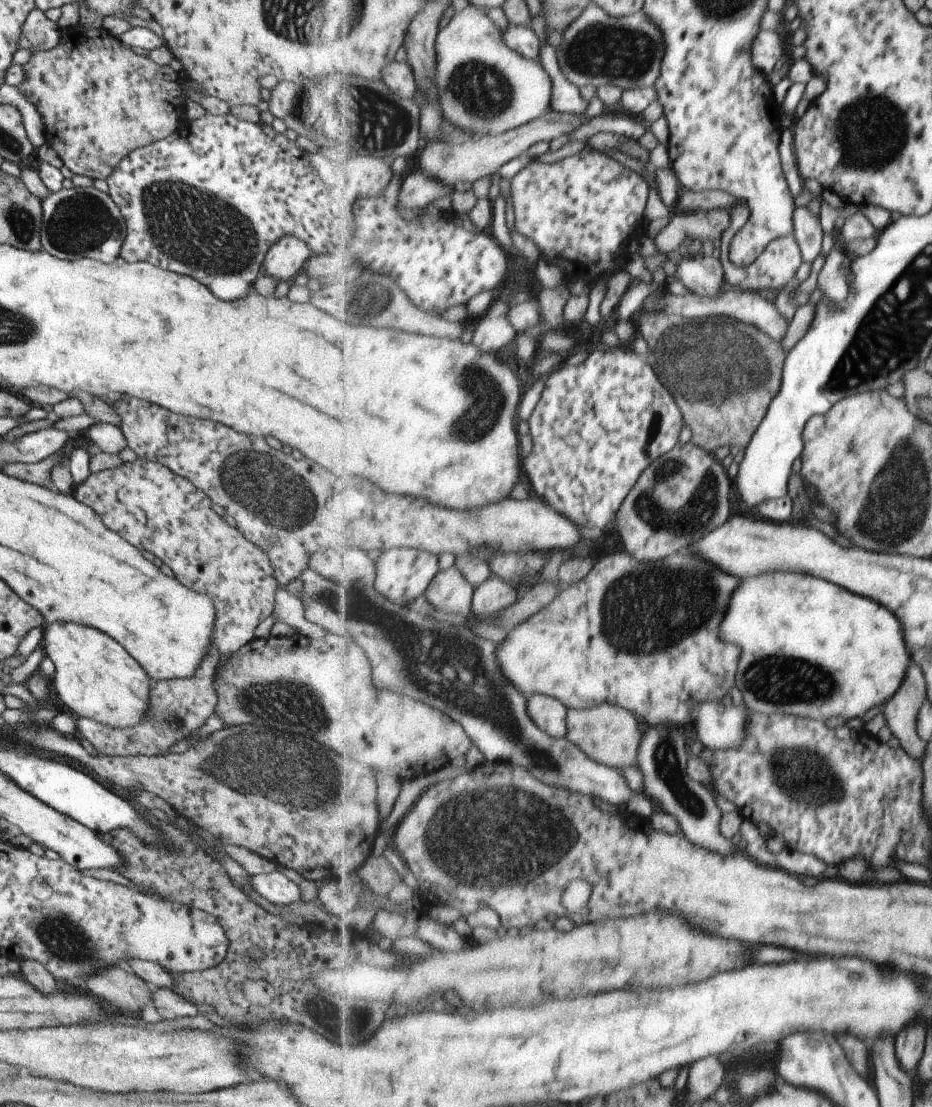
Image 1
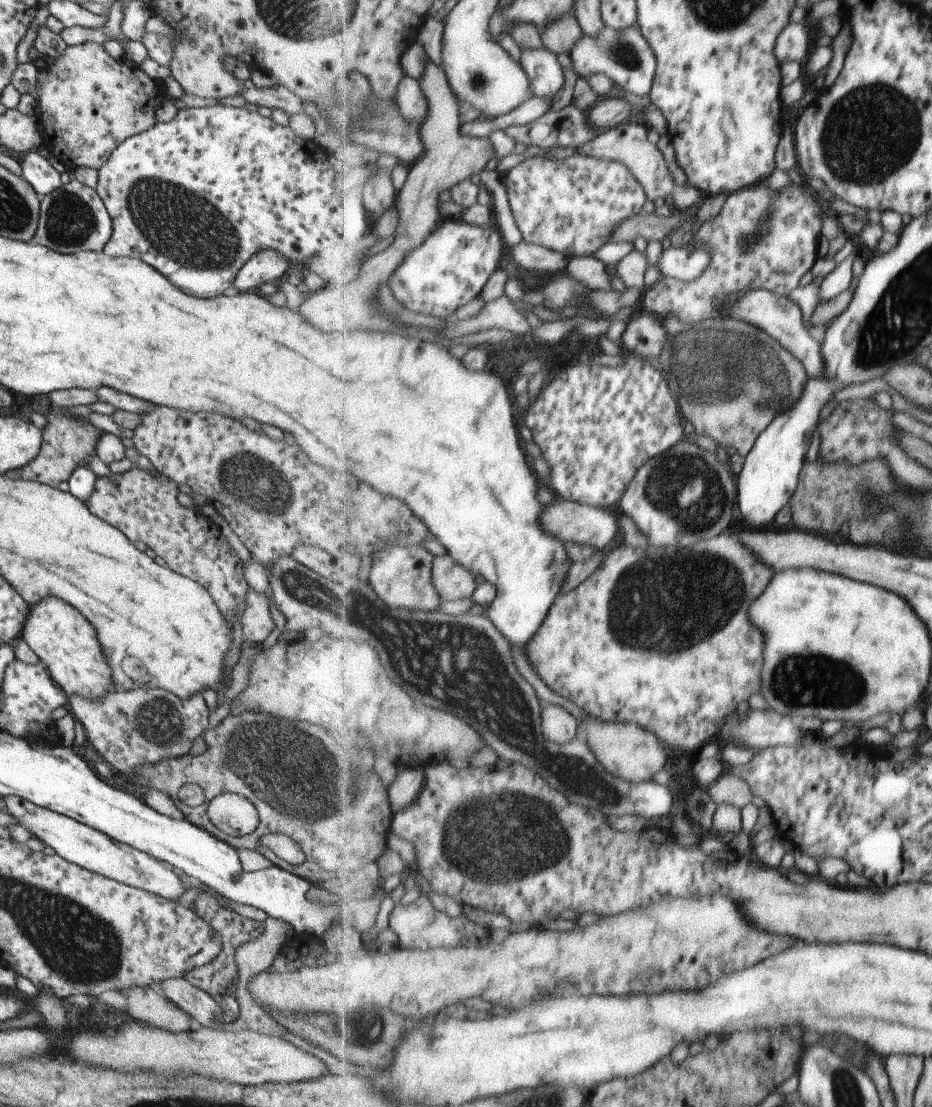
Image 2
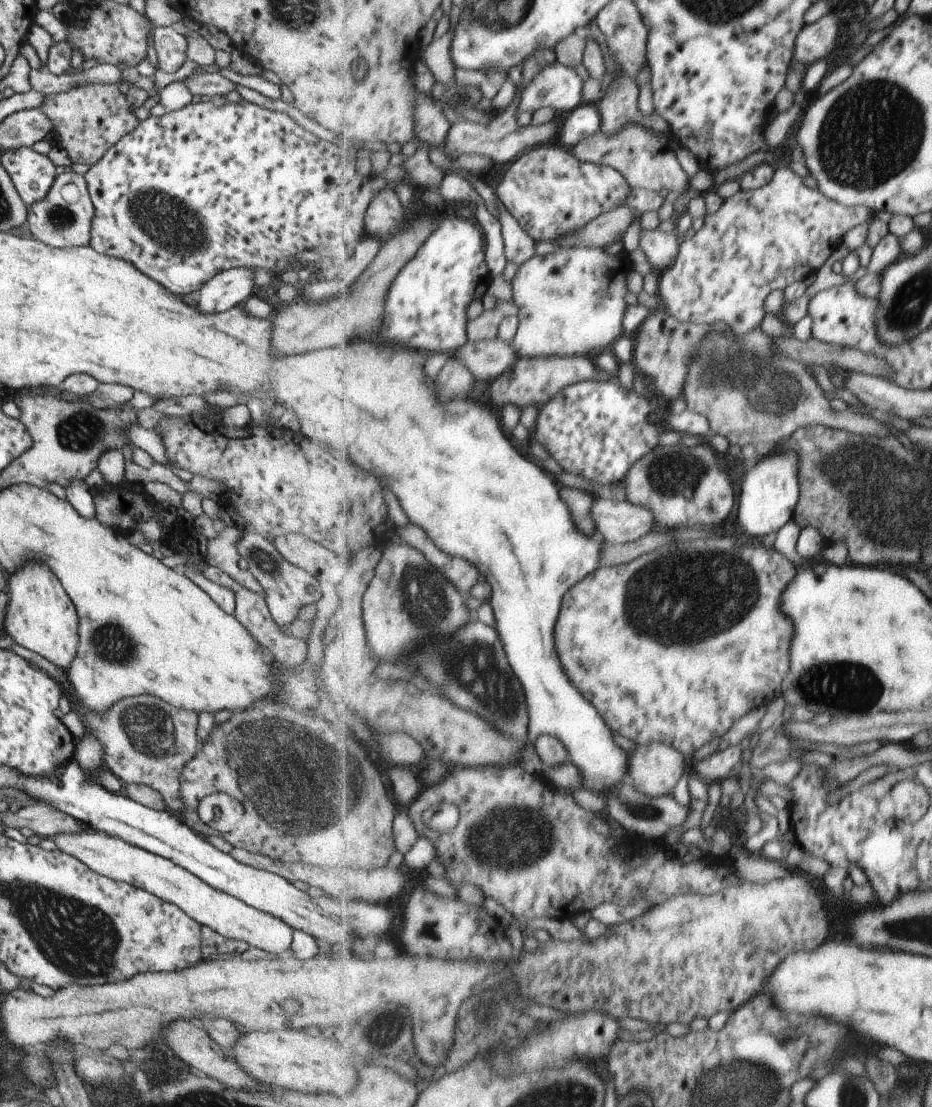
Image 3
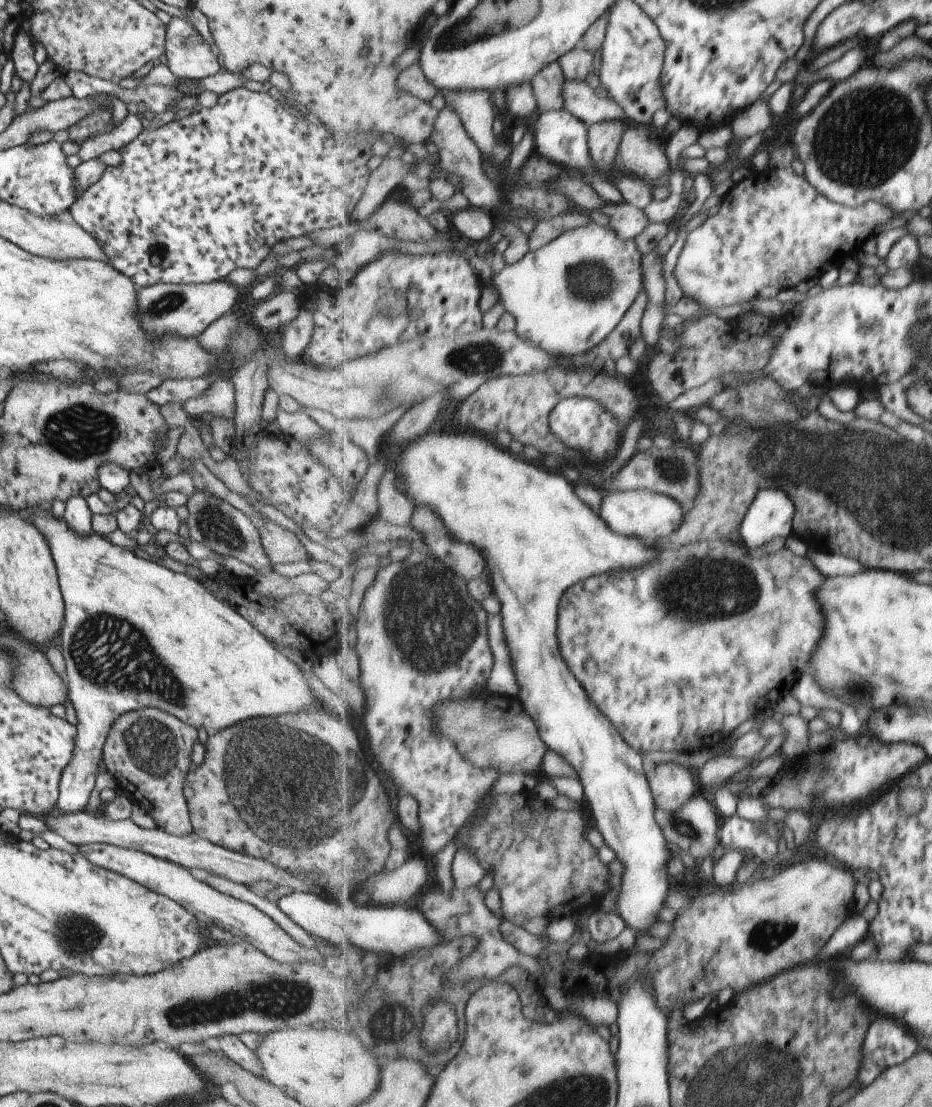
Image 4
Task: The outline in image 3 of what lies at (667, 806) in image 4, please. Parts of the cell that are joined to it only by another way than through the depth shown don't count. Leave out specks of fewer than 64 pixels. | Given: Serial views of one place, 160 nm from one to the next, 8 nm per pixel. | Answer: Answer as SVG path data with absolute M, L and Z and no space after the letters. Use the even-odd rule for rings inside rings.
M656 742L638 745L630 756L630 778L640 793L652 798L673 795L684 774L689 773L690 761L676 748Z

